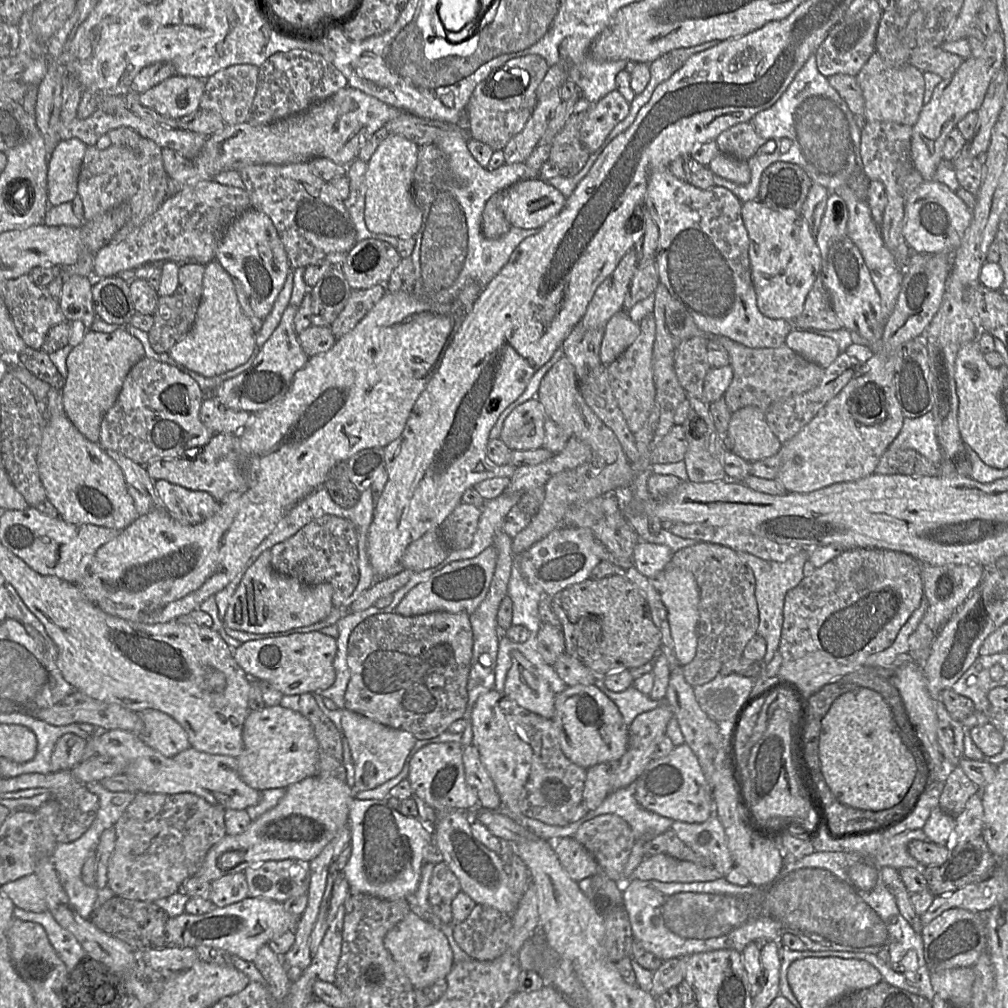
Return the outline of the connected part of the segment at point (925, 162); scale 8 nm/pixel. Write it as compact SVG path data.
M996 31L985 38L982 55L963 60L953 76L943 79L934 89L930 101L924 104L917 122L913 125L911 139L911 157L924 181L934 178L943 159L943 147L948 134L968 113L979 109L992 79L1003 68L1004 59L1004 38L1000 31Z

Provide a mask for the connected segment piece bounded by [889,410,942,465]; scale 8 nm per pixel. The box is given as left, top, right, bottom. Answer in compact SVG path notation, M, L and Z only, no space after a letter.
M932 410L917 418L905 417L899 434L889 448L915 450L933 464L939 465L942 460L942 450L936 436Z

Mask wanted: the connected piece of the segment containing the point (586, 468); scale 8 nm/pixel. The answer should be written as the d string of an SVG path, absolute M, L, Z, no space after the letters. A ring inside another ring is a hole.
M564 354L544 375L534 399L540 401L548 419L559 425L569 437L575 437L592 449L591 460L551 477L544 485L545 497L537 514L512 540L514 555L520 555L563 524L570 506L627 488L636 474L614 432L586 404L579 388L575 368Z

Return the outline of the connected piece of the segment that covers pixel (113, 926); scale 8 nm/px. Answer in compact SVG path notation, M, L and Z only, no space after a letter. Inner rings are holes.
M114 896L92 912L90 921L102 931L125 942L136 952L140 952L167 946L165 925L169 918L155 902Z

